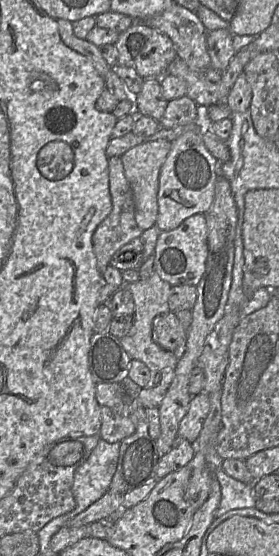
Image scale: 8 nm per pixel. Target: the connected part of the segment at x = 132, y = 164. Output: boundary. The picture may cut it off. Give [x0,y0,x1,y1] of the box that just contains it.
[120,139,171,231]

